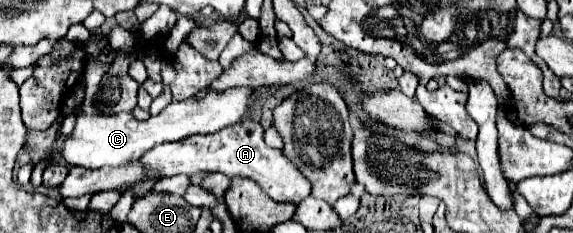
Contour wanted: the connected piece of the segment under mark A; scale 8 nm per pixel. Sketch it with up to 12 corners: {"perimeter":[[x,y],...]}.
{"perimeter":[[244,119],[162,143],[140,159],[162,177],[222,171],[254,179],[278,203],[310,183]]}

